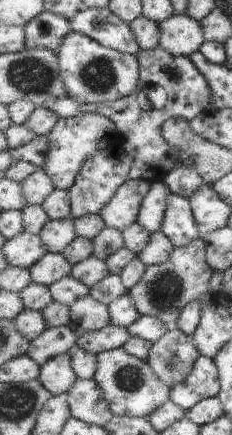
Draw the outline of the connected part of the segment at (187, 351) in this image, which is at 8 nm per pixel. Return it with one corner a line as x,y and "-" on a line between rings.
176,328
153,345
148,361
157,375
174,388
189,379
201,357
194,335

